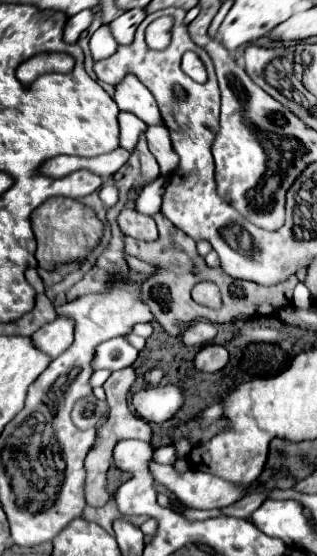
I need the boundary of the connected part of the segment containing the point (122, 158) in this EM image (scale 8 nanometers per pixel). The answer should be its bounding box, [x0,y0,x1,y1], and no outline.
[85,146,129,178]

